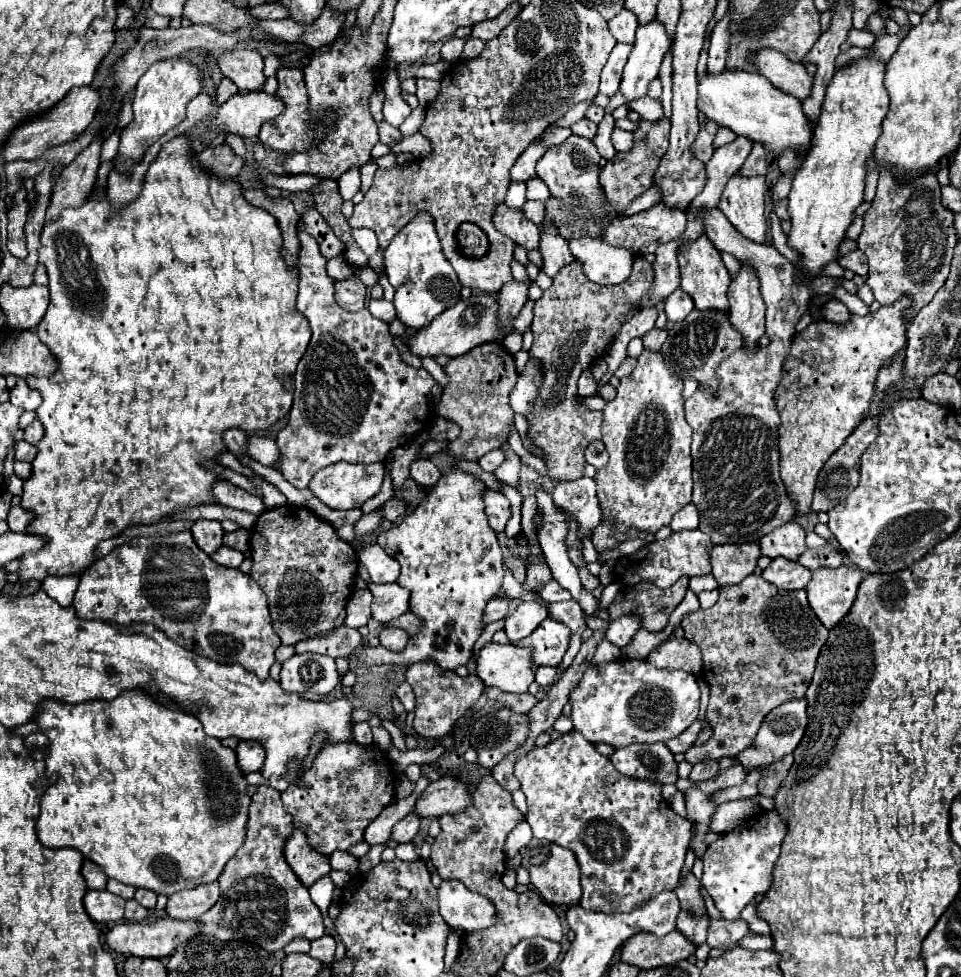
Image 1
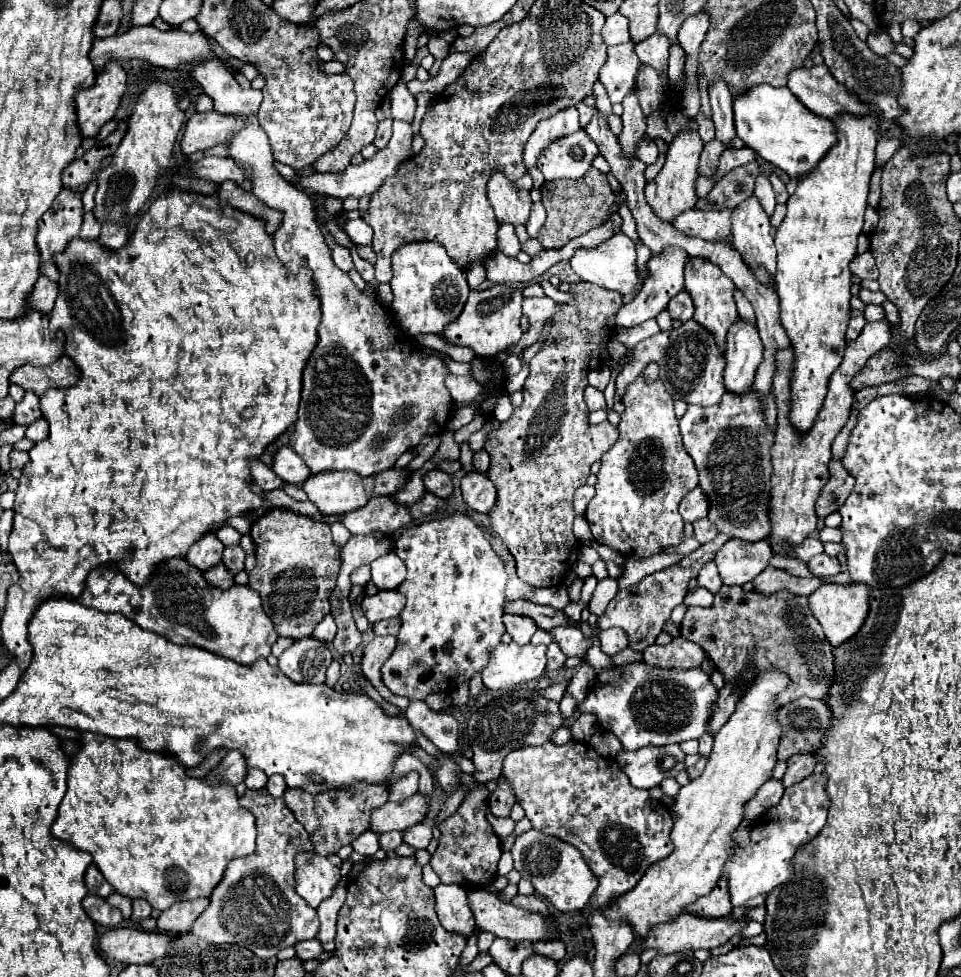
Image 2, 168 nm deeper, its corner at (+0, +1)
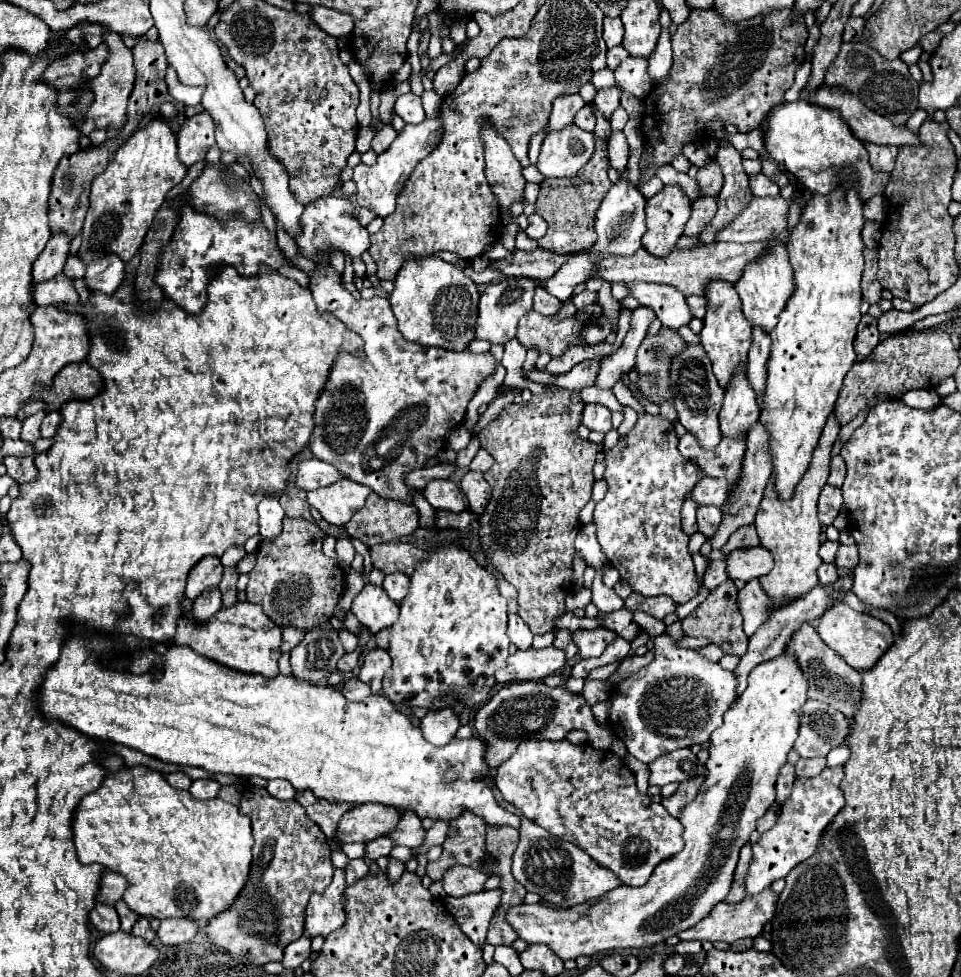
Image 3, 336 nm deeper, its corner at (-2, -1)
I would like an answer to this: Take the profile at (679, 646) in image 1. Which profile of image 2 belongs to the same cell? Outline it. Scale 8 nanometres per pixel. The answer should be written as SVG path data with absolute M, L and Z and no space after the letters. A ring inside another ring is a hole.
M673 637L669 645L650 645L643 651L643 663L661 669L697 669L701 667L705 651L683 637Z

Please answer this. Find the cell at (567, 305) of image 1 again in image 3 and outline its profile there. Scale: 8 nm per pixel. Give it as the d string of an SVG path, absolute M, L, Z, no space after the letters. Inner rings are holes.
M549 385L547 393L533 395L531 401L507 405L497 419L479 431L479 445L495 459L493 467L485 473L491 485L491 499L479 517L481 545L487 549L487 559L519 591L519 615L529 625L533 635L555 631L555 619L567 613L565 599L573 593L573 541L581 529L579 511L591 499L593 465L603 447L577 437L581 399L577 391L567 391Z

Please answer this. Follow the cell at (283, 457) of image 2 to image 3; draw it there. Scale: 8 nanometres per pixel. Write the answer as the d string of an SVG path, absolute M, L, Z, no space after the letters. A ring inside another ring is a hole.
M309 459L299 463L299 473L297 473L297 487L305 489L305 491L313 491L319 487L327 487L339 479L343 479L345 475L335 469L333 465L319 461L319 459Z

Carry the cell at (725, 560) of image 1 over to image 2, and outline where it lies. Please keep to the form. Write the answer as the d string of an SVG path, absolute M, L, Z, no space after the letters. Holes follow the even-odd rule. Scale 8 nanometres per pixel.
M729 539L715 555L715 565L725 585L743 585L753 581L773 555L767 541L747 543L739 539Z

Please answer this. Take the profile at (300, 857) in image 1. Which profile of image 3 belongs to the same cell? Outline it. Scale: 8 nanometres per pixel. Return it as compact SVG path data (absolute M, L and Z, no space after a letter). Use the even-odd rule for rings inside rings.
M335 869L331 885L325 889L323 895L311 895L305 915L305 937L327 937L331 931L343 927L345 913L343 913L343 891L345 891L345 871Z

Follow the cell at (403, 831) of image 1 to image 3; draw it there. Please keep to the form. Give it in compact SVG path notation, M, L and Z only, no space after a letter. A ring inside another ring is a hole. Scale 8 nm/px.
M377 837L377 839L369 841L369 843L365 843L365 857L377 861L379 857L389 855L391 849L393 849L393 841L389 837Z

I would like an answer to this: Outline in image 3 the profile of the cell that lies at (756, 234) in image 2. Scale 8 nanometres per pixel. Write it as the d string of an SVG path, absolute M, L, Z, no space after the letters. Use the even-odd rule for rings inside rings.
M769 241L769 251L761 259L749 263L739 283L735 283L735 291L739 293L743 315L753 327L761 327L765 333L771 333L779 321L781 311L793 295L793 267L789 263L787 249L781 241Z

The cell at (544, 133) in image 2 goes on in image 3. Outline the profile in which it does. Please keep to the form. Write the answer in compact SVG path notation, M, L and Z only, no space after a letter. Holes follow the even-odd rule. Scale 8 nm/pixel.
M575 93L575 95L563 95L563 97L555 99L553 101L553 111L551 111L551 117L549 117L551 131L557 131L557 129L561 129L565 125L571 125L575 113L583 105L585 105L585 101L581 99L579 93Z

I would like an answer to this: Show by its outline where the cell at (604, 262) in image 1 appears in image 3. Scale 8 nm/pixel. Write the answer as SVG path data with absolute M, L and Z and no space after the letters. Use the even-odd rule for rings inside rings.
M629 283L631 295L639 299L645 307L653 309L661 323L669 329L679 329L689 325L693 319L685 295L669 285L655 285L655 283Z

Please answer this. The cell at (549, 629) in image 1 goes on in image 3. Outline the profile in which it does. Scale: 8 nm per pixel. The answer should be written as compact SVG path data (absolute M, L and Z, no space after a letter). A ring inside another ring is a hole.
M599 627L599 629L593 629L593 631L583 629L583 631L575 633L575 641L579 645L581 657L599 657L605 651L605 647L617 637L619 635L615 631L605 629L605 627Z

